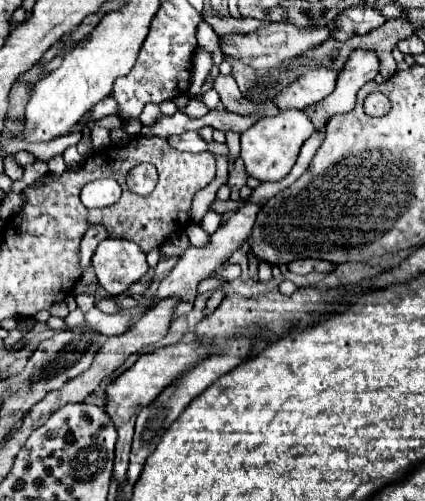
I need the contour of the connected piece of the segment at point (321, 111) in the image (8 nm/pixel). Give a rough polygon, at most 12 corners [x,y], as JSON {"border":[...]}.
{"border":[[353,51],[335,91],[305,115],[321,131],[355,107],[357,91],[379,73],[373,51]]}

